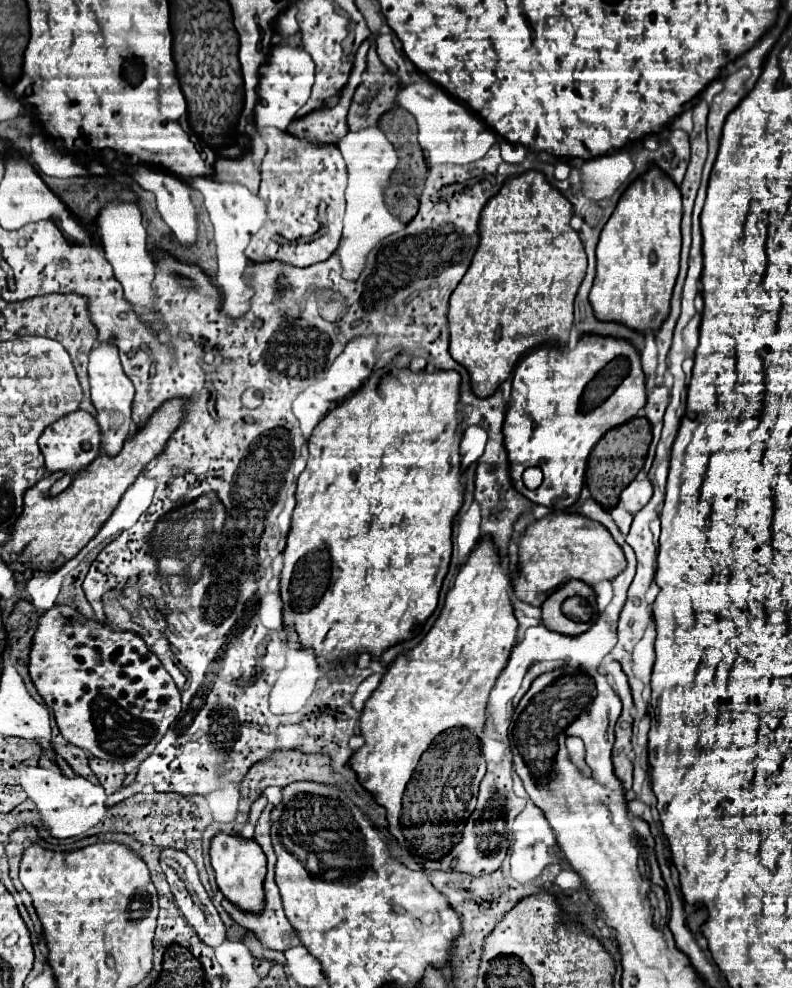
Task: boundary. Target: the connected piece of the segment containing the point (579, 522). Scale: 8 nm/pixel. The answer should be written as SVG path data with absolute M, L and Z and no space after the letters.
M569 510L551 512L549 516L527 526L517 546L519 576L515 578L517 582L513 582L513 590L519 600L533 606L541 606L541 602L563 582L581 580L589 586L595 586L601 580L613 580L627 566L625 554L621 546L613 542L609 530L605 530L599 522Z

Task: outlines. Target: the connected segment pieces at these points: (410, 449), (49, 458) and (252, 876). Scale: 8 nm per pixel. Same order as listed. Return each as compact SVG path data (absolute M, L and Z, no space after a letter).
M393 362L385 364L383 368L377 368L375 372L371 372L371 376L365 380L365 384L361 388L357 388L351 396L347 396L343 402L339 402L339 406L335 406L313 430L311 438L309 438L309 460L305 470L299 474L297 480L297 506L293 510L293 520L291 520L291 530L287 534L287 548L283 552L285 556L285 564L281 570L281 598L283 598L283 622L285 624L293 624L295 632L299 634L299 644L301 648L313 648L317 652L317 656L327 658L329 662L341 662L343 656L357 656L361 652L371 652L373 656L381 656L381 652L401 640L407 640L411 636L411 630L419 624L425 622L433 610L437 608L437 598L439 598L439 590L441 590L441 582L447 574L449 568L449 560L451 560L451 526L453 526L453 518L457 516L457 512L461 510L463 504L463 492L465 492L465 484L463 484L463 468L461 468L461 454L459 454L459 442L461 442L461 434L459 434L459 384L461 384L461 376L455 370L419 370L419 372L411 372L407 366L405 368L397 368Z
M75 410L45 428L45 432L39 436L39 448L45 456L45 468L49 472L77 472L99 456L101 430L97 430L97 420L89 412Z
M219 832L211 840L211 866L217 876L217 886L221 888L227 900L231 900L243 910L251 910L251 912L263 910L263 902L265 902L263 880L267 874L265 864L267 864L265 854L255 840L249 840L237 834L225 834L225 832Z

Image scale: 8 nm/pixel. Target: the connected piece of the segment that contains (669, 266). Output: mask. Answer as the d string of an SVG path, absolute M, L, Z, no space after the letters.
M649 166L619 198L611 218L607 220L599 244L597 244L597 276L589 294L591 306L599 320L623 322L633 330L657 330L669 314L669 302L679 274L679 252L681 252L681 190L679 186L659 168Z

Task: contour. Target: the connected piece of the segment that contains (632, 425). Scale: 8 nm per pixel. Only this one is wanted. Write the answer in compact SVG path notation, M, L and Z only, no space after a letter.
M633 418L621 426L611 428L605 432L605 436L595 444L591 450L589 462L587 462L587 472L585 472L585 484L593 496L605 510L613 508L619 500L621 490L637 476L637 472L643 468L647 450L651 444L651 426L647 418Z

